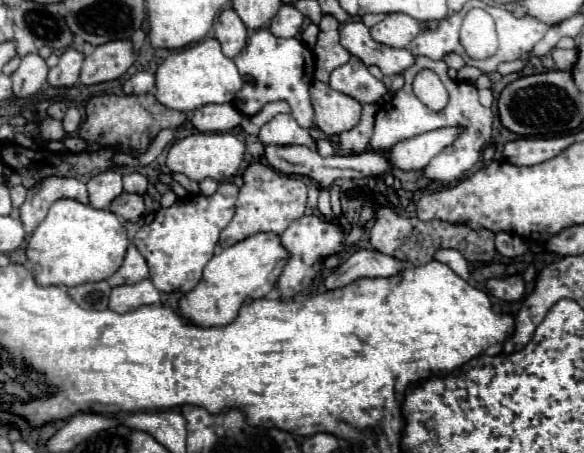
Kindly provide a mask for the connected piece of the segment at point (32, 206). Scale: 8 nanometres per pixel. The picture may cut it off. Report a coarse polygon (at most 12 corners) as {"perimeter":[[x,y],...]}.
{"perimeter":[[46,177],[28,189],[20,221],[30,233],[58,199],[88,205],[78,179]]}

